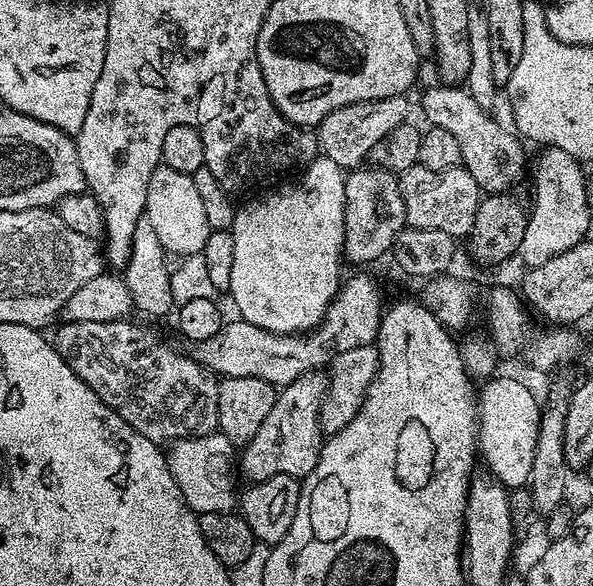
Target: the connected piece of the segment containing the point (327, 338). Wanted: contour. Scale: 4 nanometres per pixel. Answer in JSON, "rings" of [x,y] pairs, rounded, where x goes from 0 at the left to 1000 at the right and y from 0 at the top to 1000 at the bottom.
{"rings":[[[597,469],[572,488],[570,502],[556,517],[550,539],[528,565],[499,572],[467,572],[438,561],[415,544],[396,543],[396,551],[376,549],[374,558],[351,582],[337,582],[319,594],[320,611],[369,643],[438,643],[464,662],[484,660],[499,643],[521,633],[548,628],[573,602],[587,596],[626,590],[636,580],[644,553],[648,515],[637,483],[624,469]]]}

